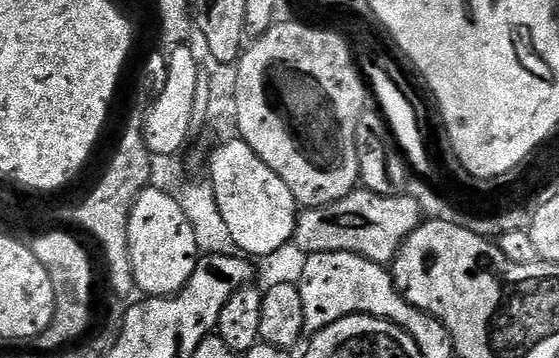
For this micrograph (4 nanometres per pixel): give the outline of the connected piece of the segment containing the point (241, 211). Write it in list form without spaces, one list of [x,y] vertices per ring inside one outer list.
[[[227,139],[211,154],[208,182],[214,188],[216,206],[220,206],[220,214],[239,253],[257,258],[293,241],[300,206],[292,198],[292,190],[284,186],[280,174],[268,170],[256,150],[242,139]]]

